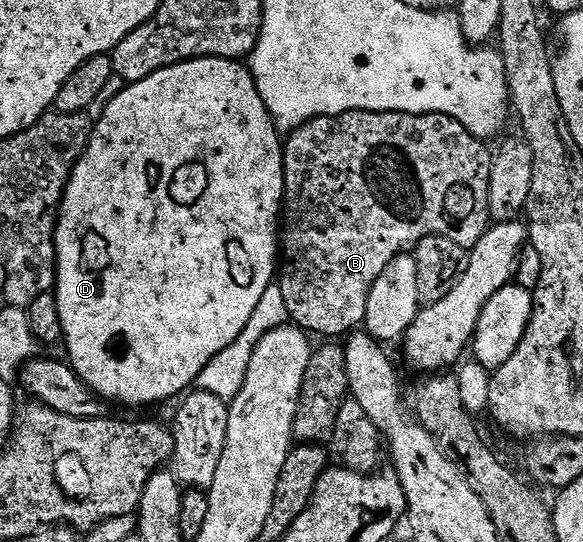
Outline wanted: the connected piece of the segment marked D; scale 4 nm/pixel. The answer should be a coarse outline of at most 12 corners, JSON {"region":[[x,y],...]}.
{"region":[[194,58],[94,123],[55,224],[66,361],[178,399],[281,250],[255,78]]}

